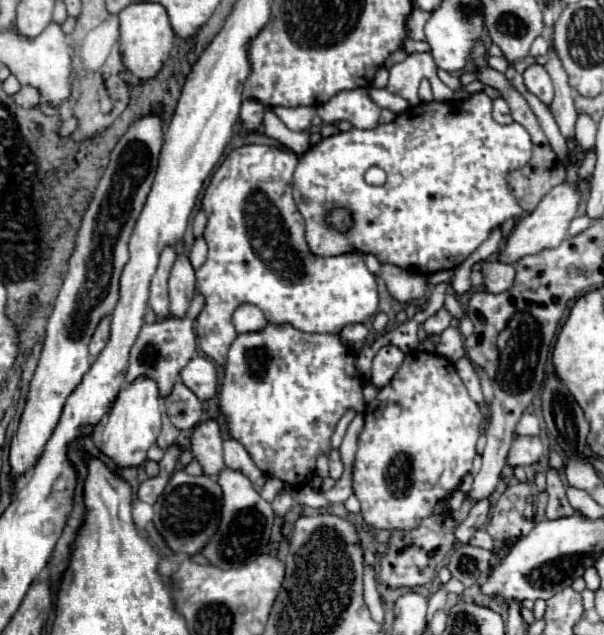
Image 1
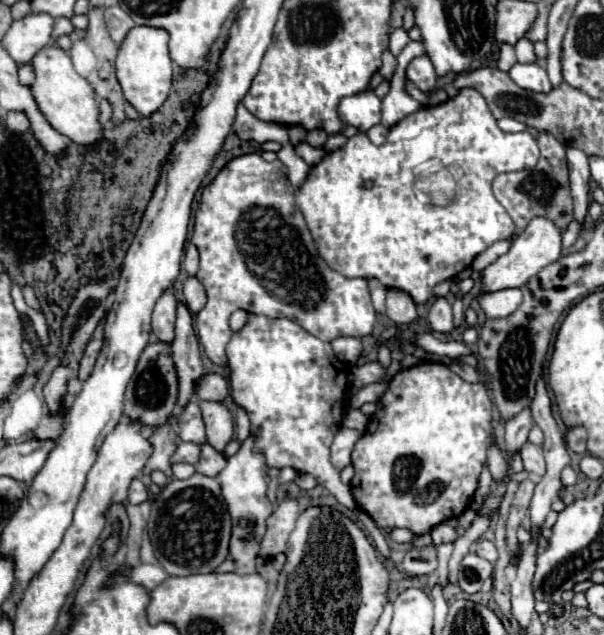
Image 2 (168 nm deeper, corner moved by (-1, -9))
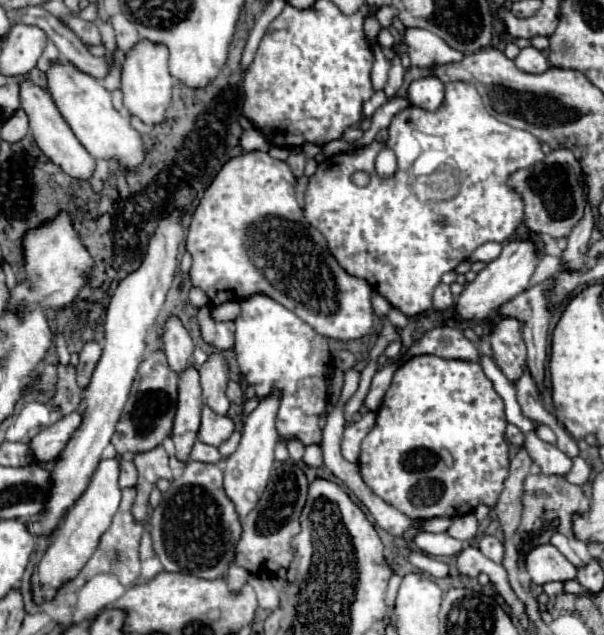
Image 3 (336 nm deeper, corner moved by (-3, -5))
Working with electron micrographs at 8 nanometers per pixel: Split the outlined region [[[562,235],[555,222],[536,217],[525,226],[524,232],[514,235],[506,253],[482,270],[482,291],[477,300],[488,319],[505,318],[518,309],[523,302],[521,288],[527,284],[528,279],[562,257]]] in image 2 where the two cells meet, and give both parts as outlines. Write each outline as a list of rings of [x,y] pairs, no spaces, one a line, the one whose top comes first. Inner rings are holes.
[[[542,217],[534,218],[528,223],[528,226],[525,226],[524,232],[514,235],[511,239],[510,249],[482,270],[481,293],[494,293],[500,290],[524,287],[529,278],[562,257],[562,235],[563,233],[552,220]]]
[[[512,288],[494,293],[480,293],[477,300],[488,319],[505,318],[523,302],[521,289]]]

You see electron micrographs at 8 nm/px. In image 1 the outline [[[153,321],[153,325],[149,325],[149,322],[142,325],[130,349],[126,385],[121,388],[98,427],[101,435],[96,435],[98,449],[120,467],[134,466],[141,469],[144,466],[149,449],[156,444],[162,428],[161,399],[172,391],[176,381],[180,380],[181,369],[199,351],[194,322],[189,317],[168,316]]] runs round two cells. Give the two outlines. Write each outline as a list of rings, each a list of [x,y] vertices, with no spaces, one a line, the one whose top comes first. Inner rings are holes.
[[[168,316],[168,318],[153,319],[153,321],[155,322],[153,325],[149,325],[149,322],[142,325],[130,349],[126,382],[132,382],[139,375],[147,375],[155,379],[162,399],[172,391],[176,381],[180,380],[181,369],[198,354],[199,348],[196,343],[194,322],[189,317]]]
[[[139,375],[132,382],[126,382],[119,391],[118,397],[99,425],[101,435],[96,435],[96,445],[102,453],[110,457],[120,467],[138,467],[141,469],[147,458],[149,449],[156,444],[162,428],[162,405],[155,379],[147,375]]]

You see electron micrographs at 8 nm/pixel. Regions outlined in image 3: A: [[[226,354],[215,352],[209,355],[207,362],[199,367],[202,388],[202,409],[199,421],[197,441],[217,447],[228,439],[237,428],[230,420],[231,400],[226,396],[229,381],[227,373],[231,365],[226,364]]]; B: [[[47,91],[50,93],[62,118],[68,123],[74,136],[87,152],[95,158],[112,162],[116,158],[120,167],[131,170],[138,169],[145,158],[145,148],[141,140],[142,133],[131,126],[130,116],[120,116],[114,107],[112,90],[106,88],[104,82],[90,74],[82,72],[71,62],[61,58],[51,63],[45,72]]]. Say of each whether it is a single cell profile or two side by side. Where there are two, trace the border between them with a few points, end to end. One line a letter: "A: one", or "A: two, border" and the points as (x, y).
A: two, border (203, 405), (207, 405), (220, 415), (229, 415)
B: one

